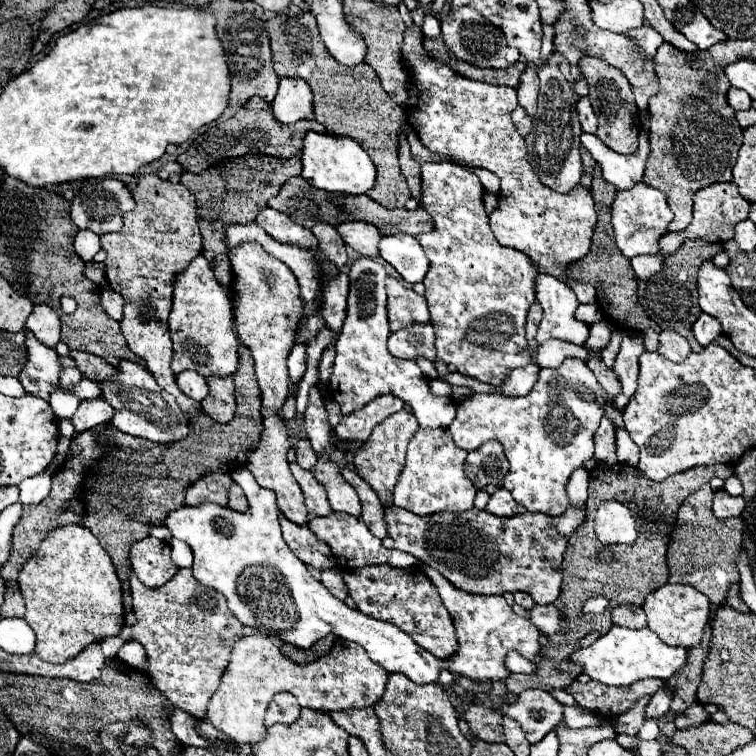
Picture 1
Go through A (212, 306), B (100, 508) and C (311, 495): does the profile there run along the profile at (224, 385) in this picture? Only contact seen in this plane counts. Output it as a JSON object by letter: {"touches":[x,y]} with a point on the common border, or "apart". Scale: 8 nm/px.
{"A":{"touches":[219,376]},"B":{"touches":[235,407]},"C":"apart"}

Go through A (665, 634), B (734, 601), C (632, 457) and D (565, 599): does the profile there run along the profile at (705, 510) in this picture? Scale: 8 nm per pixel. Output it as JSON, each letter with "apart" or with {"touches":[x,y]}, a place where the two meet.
{"A":{"touches":[695,588]},"B":{"touches":[728,590]},"C":"apart","D":{"touches":[673,529]}}

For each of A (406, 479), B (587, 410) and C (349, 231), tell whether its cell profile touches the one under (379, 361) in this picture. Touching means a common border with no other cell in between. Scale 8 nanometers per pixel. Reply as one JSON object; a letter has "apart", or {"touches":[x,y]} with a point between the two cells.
{"A":{"touches":[433,428]},"B":{"touches":[454,416]},"C":{"touches":[366,256]}}

